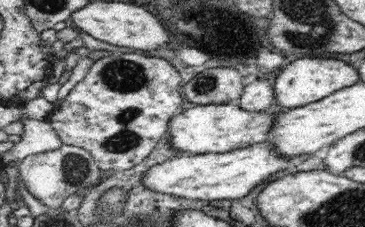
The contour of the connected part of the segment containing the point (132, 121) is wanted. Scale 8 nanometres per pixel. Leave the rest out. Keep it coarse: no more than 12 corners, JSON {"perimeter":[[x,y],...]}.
{"perimeter":[[165,58],[96,60],[50,114],[101,172],[129,170],[183,104]]}

